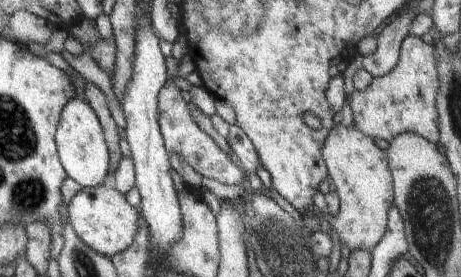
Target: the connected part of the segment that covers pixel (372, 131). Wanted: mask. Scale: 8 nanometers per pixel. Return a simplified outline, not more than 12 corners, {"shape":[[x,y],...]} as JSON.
{"shape":[[407,35],[397,66],[347,98],[354,127],[439,147],[436,48]]}

